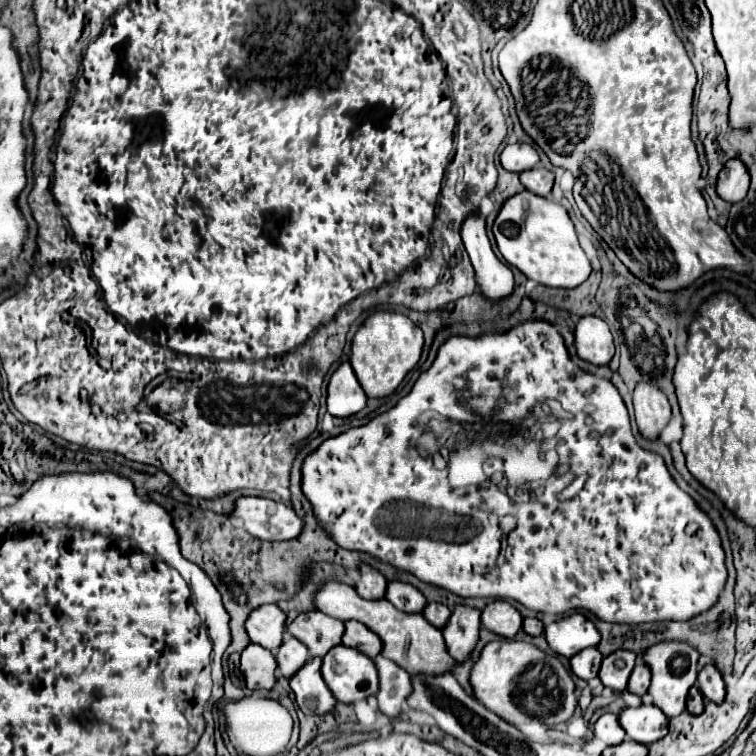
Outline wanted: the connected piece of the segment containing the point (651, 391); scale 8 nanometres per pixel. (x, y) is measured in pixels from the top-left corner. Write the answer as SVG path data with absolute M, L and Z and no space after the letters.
M639 383L633 391L633 407L639 433L645 439L659 439L671 419L671 407L663 391L649 383Z

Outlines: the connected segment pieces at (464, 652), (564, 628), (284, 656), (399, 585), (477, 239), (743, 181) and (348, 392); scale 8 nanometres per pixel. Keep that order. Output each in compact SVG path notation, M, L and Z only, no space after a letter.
M455 605L449 623L443 627L443 637L447 645L447 653L455 661L469 659L477 639L479 639L479 623L481 611L467 605Z
M581 613L549 623L545 627L545 637L549 647L563 657L573 657L587 647L597 647L601 641L601 633L595 623Z
M287 637L277 651L277 665L281 669L281 675L287 679L289 675L293 675L293 671L297 671L297 667L307 663L307 659L309 659L307 647L295 637Z
M389 581L385 599L389 599L397 609L409 611L409 613L421 613L427 603L427 599L417 587L403 581Z
M471 215L465 221L461 235L465 249L471 257L477 289L481 291L481 295L493 303L507 299L515 289L513 273L505 263L495 257L489 237L485 233L485 221L477 215Z
M739 159L725 163L717 177L717 195L727 203L737 203L745 199L749 189L749 173Z
M341 363L341 367L333 373L327 387L327 411L333 417L351 417L365 409L367 395L363 393L359 381L349 363Z

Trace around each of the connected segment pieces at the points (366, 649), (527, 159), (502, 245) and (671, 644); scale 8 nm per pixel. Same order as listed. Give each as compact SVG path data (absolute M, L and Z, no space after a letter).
M345 621L343 645L357 649L371 659L381 653L381 639L377 639L373 631L369 631L363 623L357 623L357 621Z
M509 143L501 153L501 165L505 171L521 173L533 169L539 163L537 151L527 143Z
M521 191L503 203L493 223L493 235L507 263L517 267L527 279L533 279L539 285L573 289L587 281L591 273L591 263L579 245L567 209L531 191Z
M661 641L645 649L641 659L651 669L651 675L653 675L651 687L649 687L649 695L653 697L653 703L661 707L661 711L665 711L667 717L675 717L683 713L687 693L697 679L697 661L699 661L697 649L683 641Z

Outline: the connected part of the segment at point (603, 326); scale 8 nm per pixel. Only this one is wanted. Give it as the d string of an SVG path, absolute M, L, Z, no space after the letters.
M585 315L575 325L577 357L593 365L609 365L615 345L607 323L595 315Z

